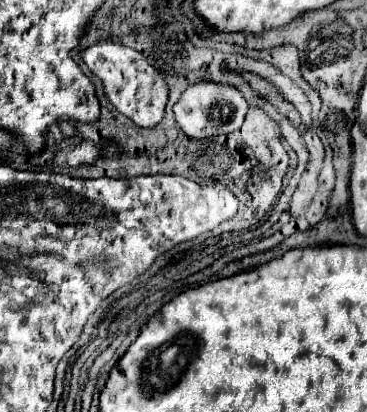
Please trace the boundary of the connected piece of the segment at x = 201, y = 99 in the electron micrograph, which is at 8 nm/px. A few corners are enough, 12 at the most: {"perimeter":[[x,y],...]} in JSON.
{"perimeter":[[202,81],[174,107],[190,139],[242,127],[248,101],[236,87]]}

